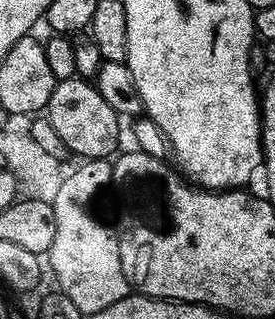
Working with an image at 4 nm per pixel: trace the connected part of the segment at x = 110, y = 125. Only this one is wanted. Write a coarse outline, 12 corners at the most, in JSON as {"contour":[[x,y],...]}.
{"contour":[[90,80],[56,81],[45,116],[66,152],[107,159],[121,118]]}

